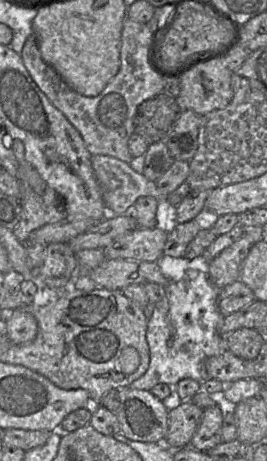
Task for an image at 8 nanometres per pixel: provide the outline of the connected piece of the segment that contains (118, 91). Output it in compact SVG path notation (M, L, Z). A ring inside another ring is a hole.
M128 16L125 18L121 34L119 70L96 97L80 95L67 86L59 74L43 61L33 33L24 43L20 56L32 80L80 133L92 156L108 155L128 164L133 159L128 140L134 133L137 108L145 100L162 93L165 85L165 78L156 73L147 62L151 35L152 31L147 24L136 22Z

